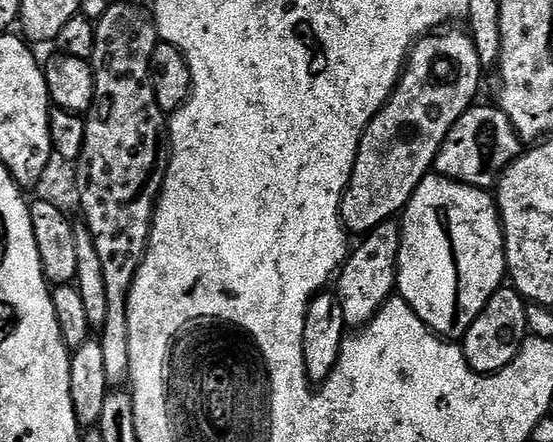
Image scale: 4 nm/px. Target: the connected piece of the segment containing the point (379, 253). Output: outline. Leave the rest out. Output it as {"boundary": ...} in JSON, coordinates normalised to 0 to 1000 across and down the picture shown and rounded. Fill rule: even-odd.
{"boundary":[[[711,498],[694,502],[669,520],[647,548],[653,550],[640,561],[638,577],[635,566],[608,622],[609,686],[620,701],[620,724],[631,742],[662,738],[687,706],[689,695],[712,672],[718,645],[718,572],[725,559],[725,514]]]}

